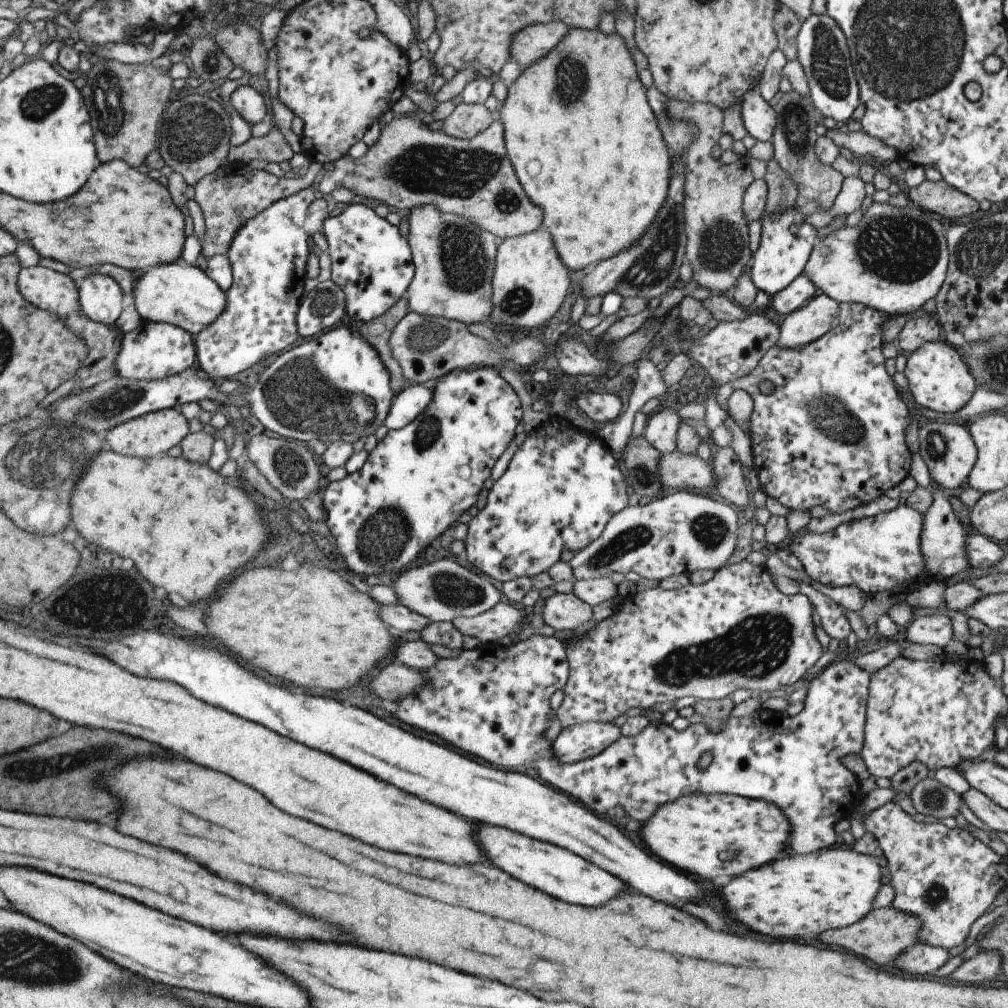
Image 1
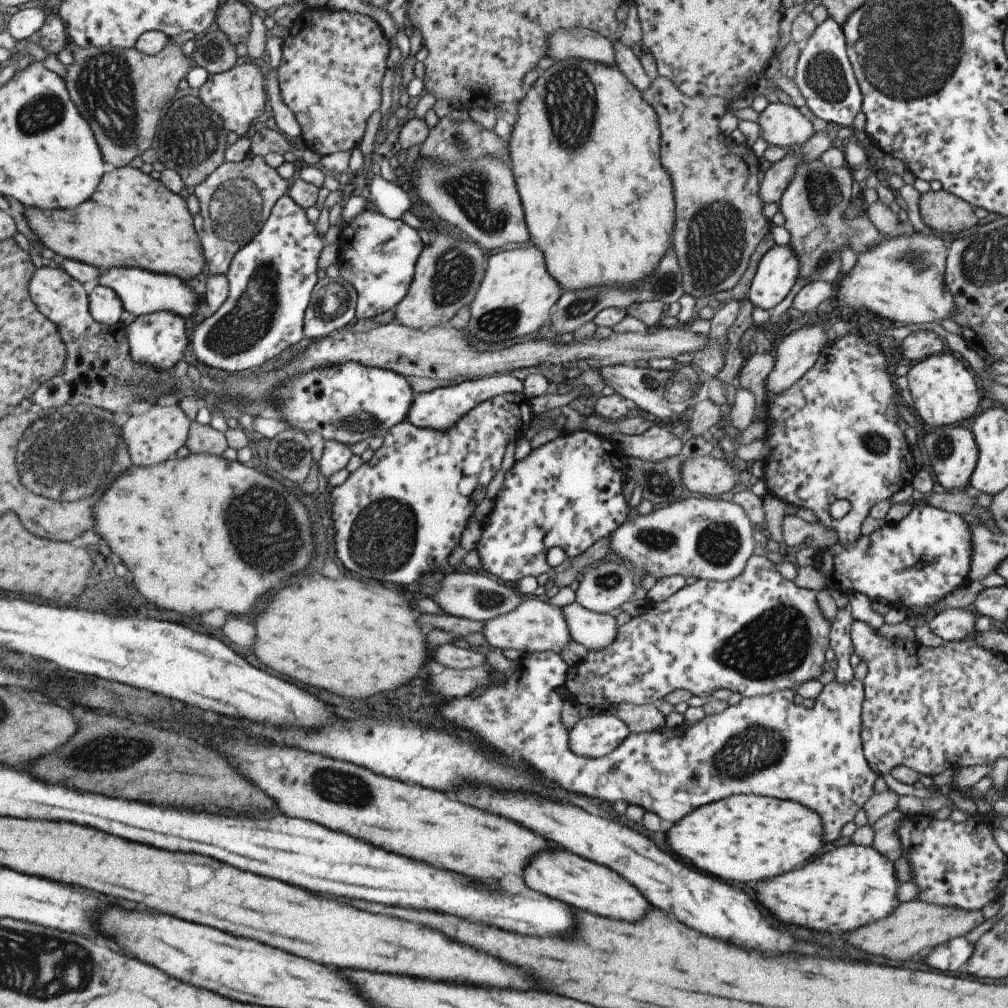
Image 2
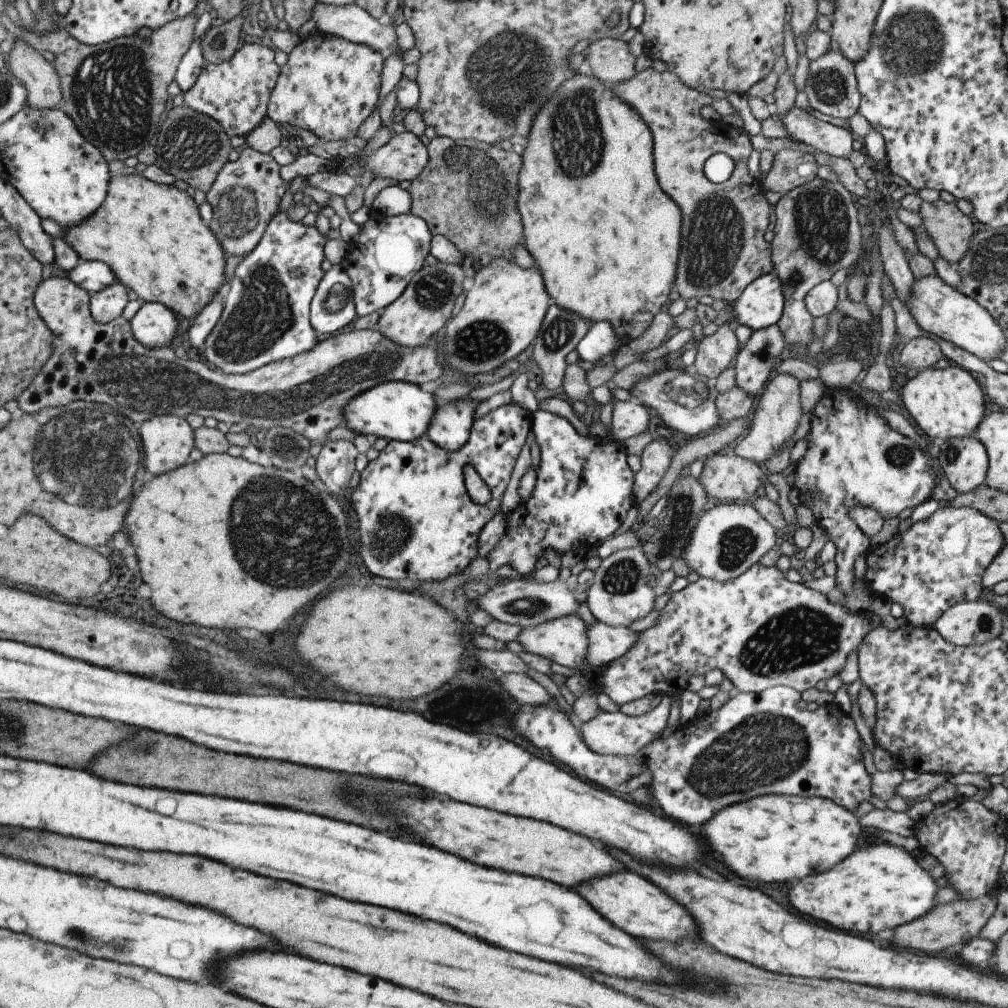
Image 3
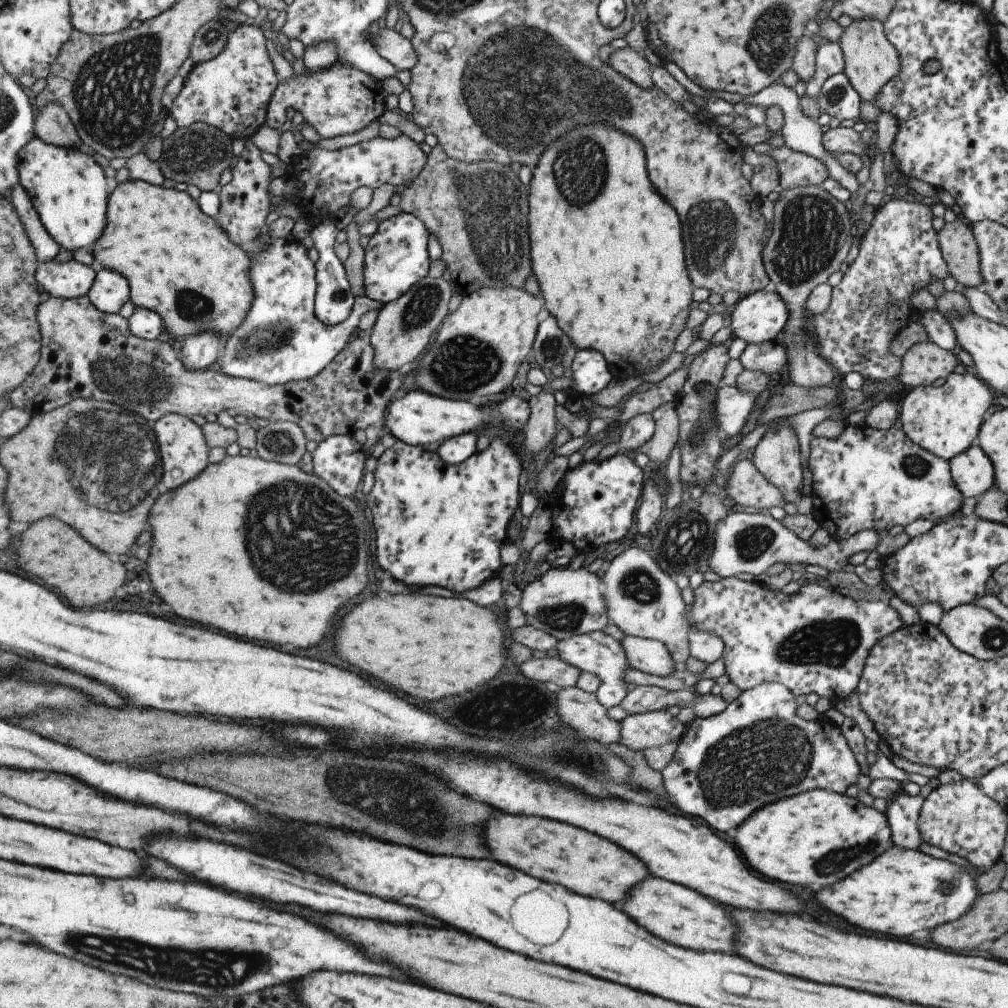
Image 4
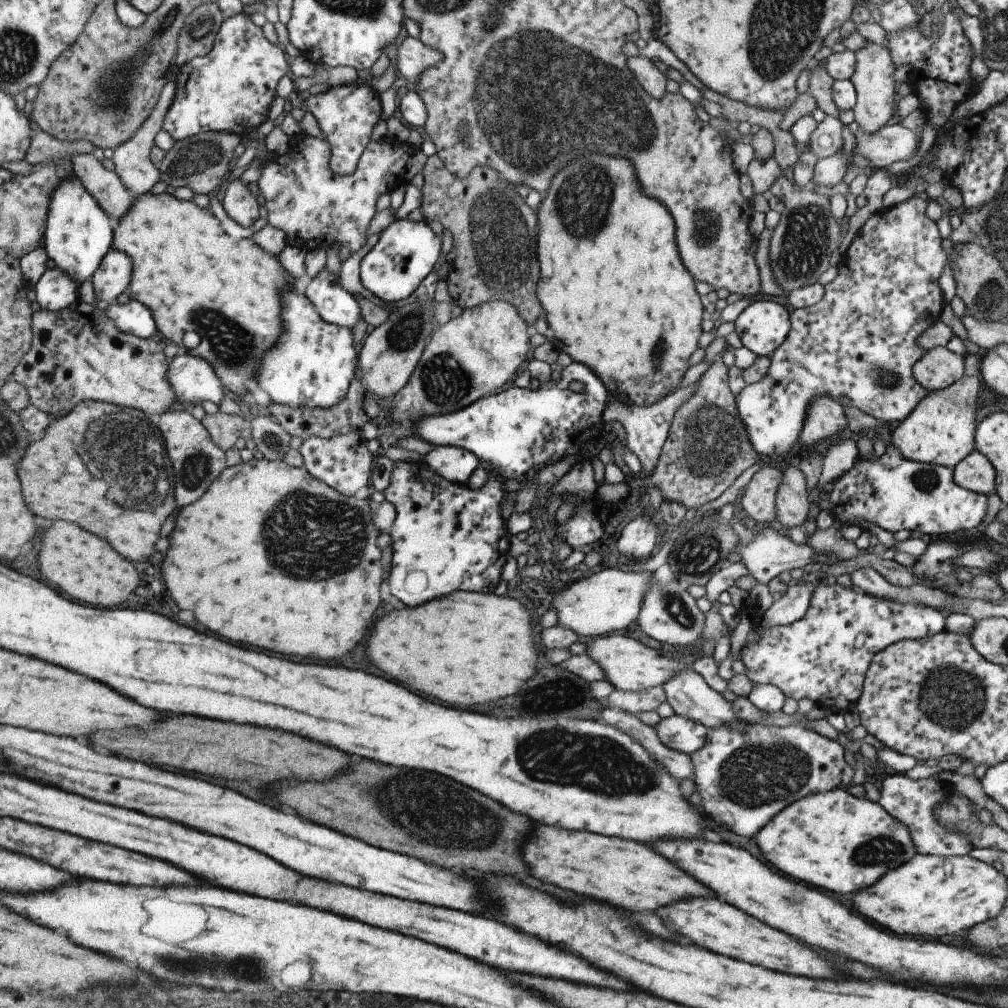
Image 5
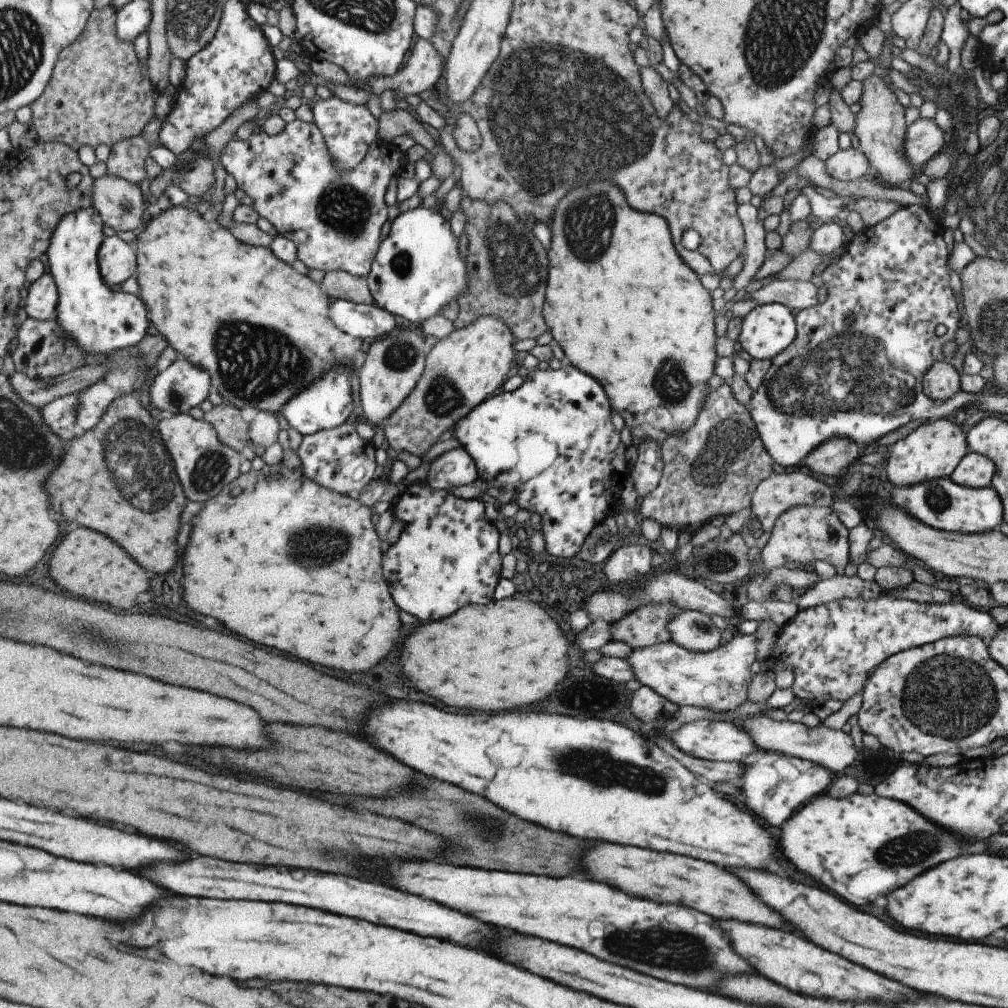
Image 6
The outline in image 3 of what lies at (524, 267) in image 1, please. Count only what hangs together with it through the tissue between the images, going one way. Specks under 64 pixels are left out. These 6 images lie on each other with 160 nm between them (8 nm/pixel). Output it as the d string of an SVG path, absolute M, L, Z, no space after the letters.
M504 256L491 259L486 267L471 273L466 283L464 304L455 317L448 319L445 324L443 350L445 362L443 366L451 367L461 374L473 376L481 372L491 372L493 368L506 360L517 356L532 342L539 330L542 318L545 316L551 298L545 290L538 268L521 268L515 261Z

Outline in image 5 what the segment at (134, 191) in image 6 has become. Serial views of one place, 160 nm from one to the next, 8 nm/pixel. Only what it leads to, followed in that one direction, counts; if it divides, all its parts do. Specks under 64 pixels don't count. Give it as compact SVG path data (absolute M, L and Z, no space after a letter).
M78 154L67 158L83 188L115 222L130 207L134 196L123 186L119 177L106 170L93 155Z

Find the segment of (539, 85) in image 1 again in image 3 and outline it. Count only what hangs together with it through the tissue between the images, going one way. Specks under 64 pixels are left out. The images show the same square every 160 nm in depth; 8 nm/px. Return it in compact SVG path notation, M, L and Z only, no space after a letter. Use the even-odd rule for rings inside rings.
M577 71L565 77L549 96L545 106L535 114L533 124L527 132L527 144L520 155L520 167L517 173L516 211L522 224L522 243L527 252L535 260L535 266L540 272L545 290L551 302L561 308L572 310L582 319L589 319L590 324L597 321L607 321L622 342L638 337L650 324L652 316L669 304L669 288L675 274L675 260L679 252L679 208L673 200L669 200L663 190L657 186L657 178L653 174L653 158L651 158L650 130L637 111L625 104L614 92L611 86L604 85L598 78L588 72ZM575 196L575 198L571 198ZM573 200L573 210L565 210L567 202ZM587 278L587 282L585 282Z

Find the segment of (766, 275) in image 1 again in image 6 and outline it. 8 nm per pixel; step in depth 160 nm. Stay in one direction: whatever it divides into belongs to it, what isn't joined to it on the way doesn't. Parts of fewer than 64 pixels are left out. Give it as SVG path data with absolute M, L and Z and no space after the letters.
M777 303L757 305L741 319L737 348L743 349L752 359L772 359L794 339L794 321L786 306Z

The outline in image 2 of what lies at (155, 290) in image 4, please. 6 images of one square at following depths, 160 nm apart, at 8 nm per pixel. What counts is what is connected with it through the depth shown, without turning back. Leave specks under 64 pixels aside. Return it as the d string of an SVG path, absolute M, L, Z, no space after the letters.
M108 168L101 176L97 190L89 196L89 200L85 200L75 208L39 210L39 208L20 206L14 214L21 216L27 222L31 231L39 236L41 245L51 250L56 258L75 260L99 270L123 267L145 270L153 274L167 274L167 276L177 276L181 282L187 282L203 272L205 258L201 254L199 236L193 228L192 217L187 210L185 200L139 169Z

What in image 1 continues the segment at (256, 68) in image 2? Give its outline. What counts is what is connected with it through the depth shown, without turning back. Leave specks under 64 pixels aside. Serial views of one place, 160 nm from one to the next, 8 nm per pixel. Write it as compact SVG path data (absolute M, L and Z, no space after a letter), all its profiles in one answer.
M239 86L229 94L231 108L249 126L268 117L269 107L252 87Z

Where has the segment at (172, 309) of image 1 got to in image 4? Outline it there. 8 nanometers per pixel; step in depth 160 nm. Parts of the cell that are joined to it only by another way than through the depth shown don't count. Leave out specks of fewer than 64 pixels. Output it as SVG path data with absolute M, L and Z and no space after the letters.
M75 259L63 264L45 261L37 265L36 279L49 296L72 299L86 294L94 281L96 268Z

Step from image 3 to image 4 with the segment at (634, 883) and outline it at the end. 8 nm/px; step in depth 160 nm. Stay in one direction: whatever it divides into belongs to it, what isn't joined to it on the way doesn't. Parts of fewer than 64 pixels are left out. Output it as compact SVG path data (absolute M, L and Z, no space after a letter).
M645 878L641 884L635 884L623 900L621 910L649 934L665 940L667 944L681 946L695 952L731 952L731 936L733 936L733 922L727 918L725 910L717 904L705 900L701 894L687 890L677 884L669 884L659 878Z

